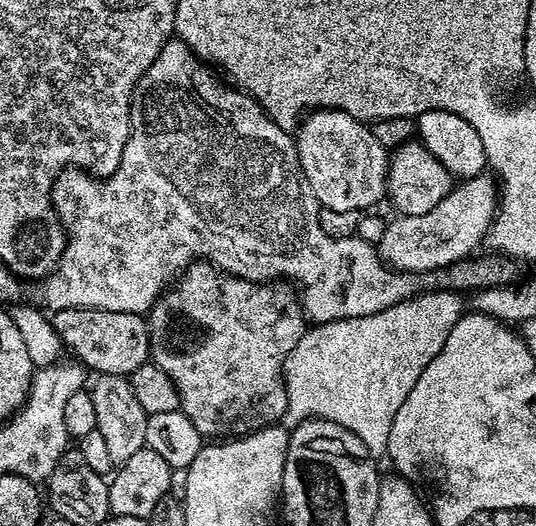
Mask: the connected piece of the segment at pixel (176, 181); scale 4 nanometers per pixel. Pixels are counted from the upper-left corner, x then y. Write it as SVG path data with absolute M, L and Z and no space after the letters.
M170 38L162 46L162 50L158 54L158 58L148 67L146 74L142 74L142 78L136 84L136 89L132 95L132 129L128 135L128 141L126 142L126 150L122 150L122 162L118 162L118 170L114 170L114 174L105 176L103 178L97 178L95 176L88 175L87 172L78 168L66 168L59 176L56 177L55 182L52 184L52 205L61 224L64 226L64 231L66 233L66 243L64 246L64 253L60 256L60 261L56 263L56 269L51 272L49 276L44 277L43 280L39 281L35 285L36 288L30 296L31 303L47 310L49 313L55 314L61 312L62 310L70 310L71 308L93 308L94 310L118 310L119 312L138 312L141 314L147 313L148 309L164 295L166 289L175 281L177 278L184 275L188 271L188 267L194 263L200 261L207 261L207 263L215 266L219 271L228 273L229 276L237 276L243 280L251 280L253 282L292 282L288 280L296 280L295 287L298 289L298 299L300 302L300 307L304 310L304 315L313 325L317 324L329 324L335 320L349 320L350 318L358 318L359 316L369 316L370 314L378 314L382 310L386 310L390 306L394 306L398 302L403 300L409 300L411 296L418 296L421 292L427 292L429 290L447 290L449 292L455 292L457 294L465 294L464 292L471 293L473 290L479 290L484 288L492 288L496 285L511 285L513 281L517 278L516 268L518 268L517 261L503 255L503 254L487 254L488 256L477 255L475 258L469 258L467 260L459 260L457 264L451 264L449 268L435 268L432 272L397 272L395 268L388 267L385 264L384 259L380 257L377 245L366 242L360 239L359 236L353 234L351 236L331 236L326 234L326 230L322 225L320 225L320 203L314 198L314 190L310 190L310 182L306 182L306 174L302 170L302 166L298 162L298 154L296 153L296 142L295 139L290 135L289 129L283 128L275 124L273 120L268 117L266 110L262 110L262 106L253 98L249 96L247 92L240 91L239 88L233 86L231 83L225 82L205 61L201 60L200 57L193 54L193 52L188 49L186 42L179 38Z

